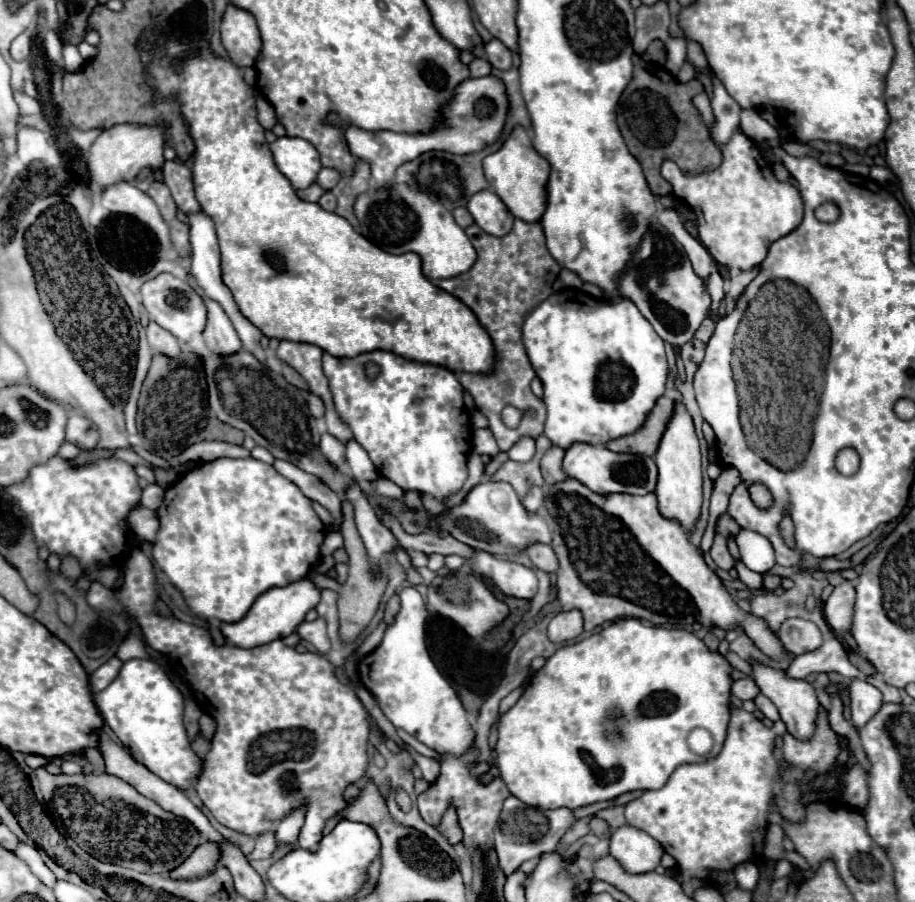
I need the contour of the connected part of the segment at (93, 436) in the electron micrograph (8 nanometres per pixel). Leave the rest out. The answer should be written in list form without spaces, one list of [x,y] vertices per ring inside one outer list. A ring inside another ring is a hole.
[[[72,414],[66,424],[66,442],[76,444],[80,450],[92,450],[98,444],[98,432],[82,414]]]

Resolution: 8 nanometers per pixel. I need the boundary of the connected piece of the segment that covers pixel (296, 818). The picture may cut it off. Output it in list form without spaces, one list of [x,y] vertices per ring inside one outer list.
[[[304,806],[294,808],[292,812],[288,812],[276,824],[276,840],[278,840],[278,844],[296,844],[298,834],[300,834],[300,828],[304,824],[304,814],[306,814],[306,808]]]

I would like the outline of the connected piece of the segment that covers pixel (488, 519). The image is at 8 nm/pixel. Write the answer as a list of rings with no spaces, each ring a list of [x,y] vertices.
[[[480,482],[474,486],[460,506],[454,506],[448,516],[442,518],[442,536],[452,534],[456,540],[490,554],[520,554],[528,546],[540,542],[550,544],[552,532],[542,512],[528,512],[518,494],[506,482]]]

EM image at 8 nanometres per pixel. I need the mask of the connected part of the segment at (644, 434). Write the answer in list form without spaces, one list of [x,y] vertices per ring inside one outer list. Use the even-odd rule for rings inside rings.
[[[662,396],[654,410],[648,414],[644,426],[630,436],[622,436],[618,440],[612,440],[606,444],[606,448],[614,450],[614,452],[630,452],[630,454],[646,454],[646,456],[654,456],[654,452],[658,450],[660,438],[672,418],[672,410],[674,410],[674,400],[668,396]]]

